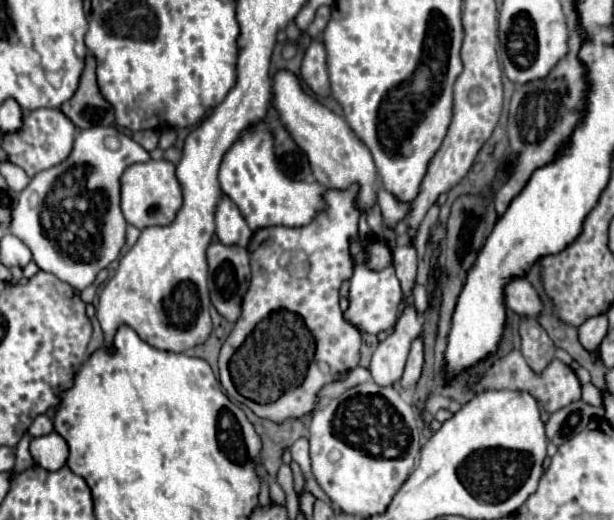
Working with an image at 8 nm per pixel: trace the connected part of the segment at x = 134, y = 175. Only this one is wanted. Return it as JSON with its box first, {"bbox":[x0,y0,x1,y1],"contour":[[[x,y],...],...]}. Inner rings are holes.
{"bbox":[121,159,183,229],"contour":[[[167,159],[131,165],[121,177],[121,209],[129,225],[147,229],[155,225],[171,225],[183,203],[183,189],[175,175],[175,165]]]}

